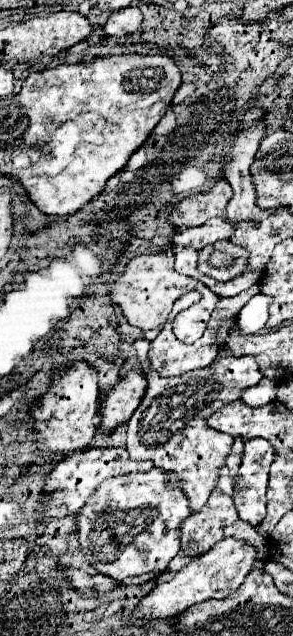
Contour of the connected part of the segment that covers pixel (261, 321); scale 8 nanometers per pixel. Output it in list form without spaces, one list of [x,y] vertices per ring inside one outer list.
[[[258,294],[248,300],[248,304],[238,314],[238,328],[242,334],[258,334],[264,330],[268,320],[268,306],[270,298]]]

